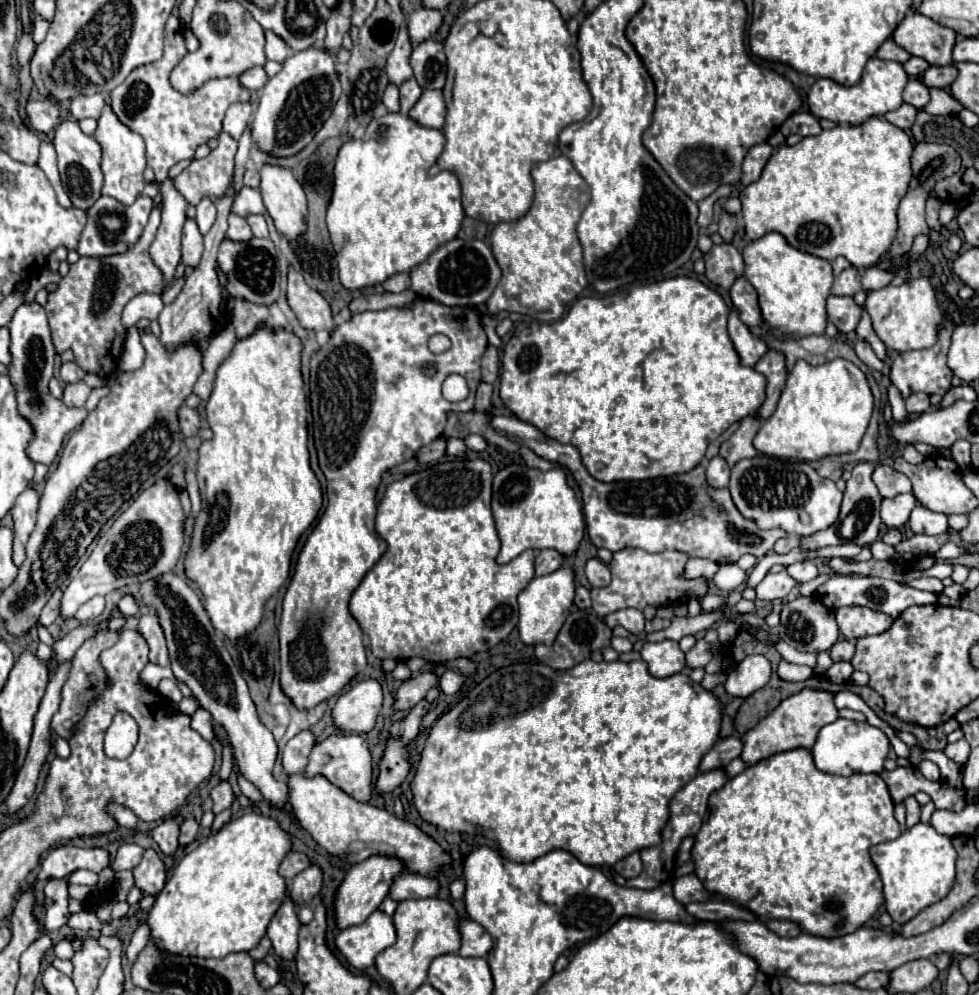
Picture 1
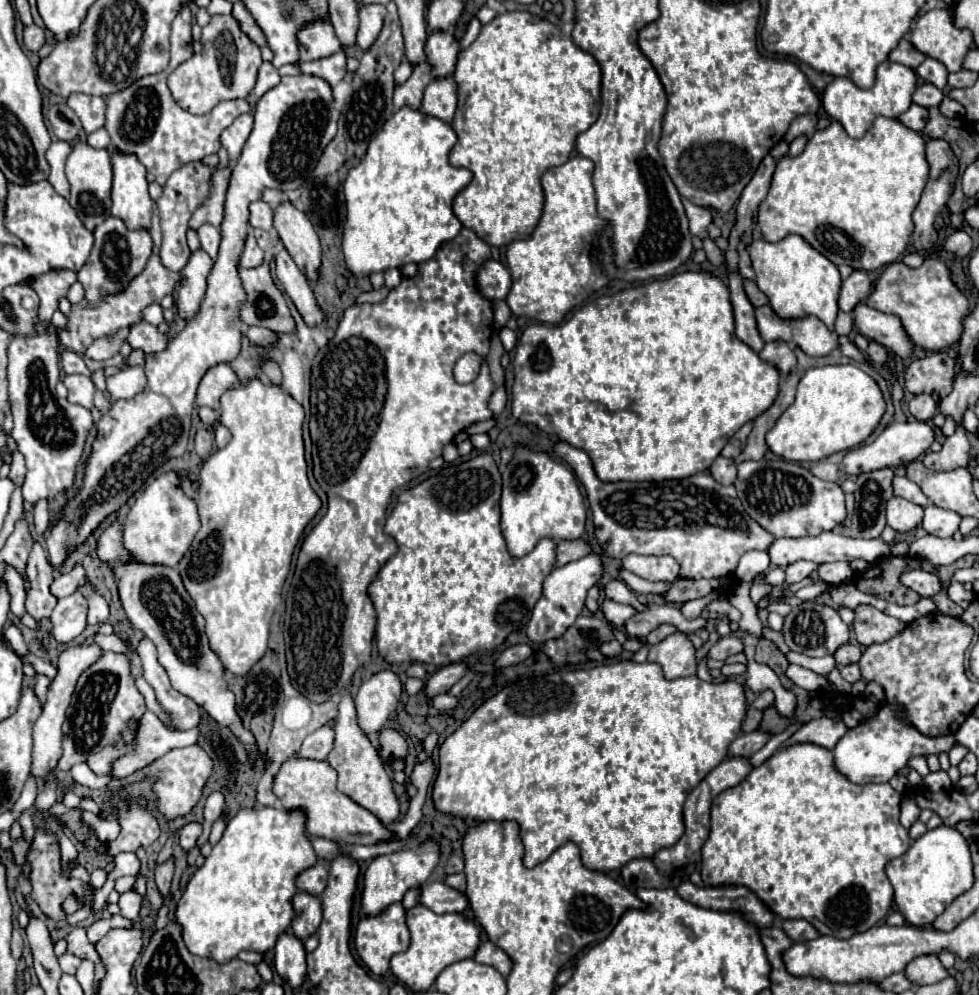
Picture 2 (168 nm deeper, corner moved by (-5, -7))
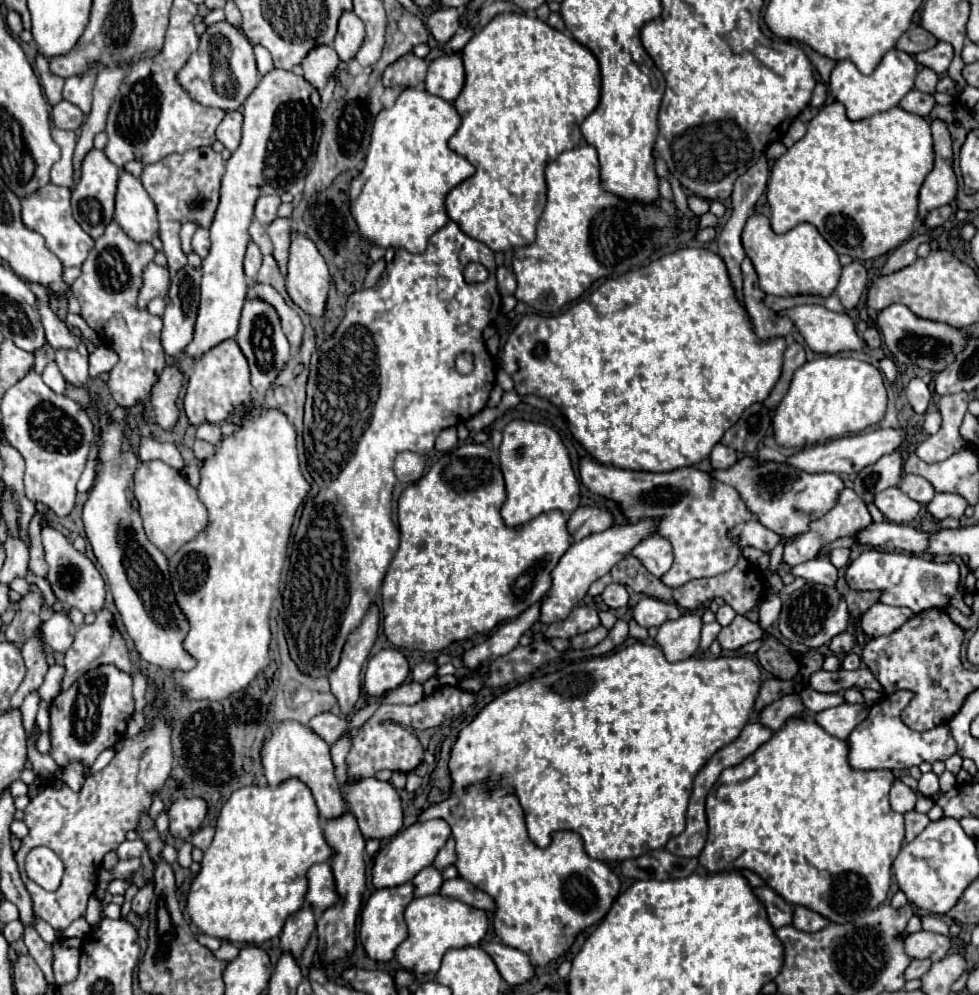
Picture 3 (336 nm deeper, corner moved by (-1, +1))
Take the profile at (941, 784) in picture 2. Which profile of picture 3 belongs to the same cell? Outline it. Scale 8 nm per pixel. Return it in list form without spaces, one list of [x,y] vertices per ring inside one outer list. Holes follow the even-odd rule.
[[[933,772],[923,774],[923,776],[919,778],[919,790],[921,790],[921,794],[925,794],[925,796],[937,798],[937,794],[939,794],[939,778],[937,778],[937,774],[933,774]]]

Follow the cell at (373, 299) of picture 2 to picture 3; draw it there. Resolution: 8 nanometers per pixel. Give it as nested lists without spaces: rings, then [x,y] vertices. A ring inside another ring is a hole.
[[[381,258],[381,260],[377,260],[371,268],[369,268],[369,272],[367,272],[367,278],[365,278],[365,288],[371,288],[371,286],[375,286],[375,282],[379,280],[379,276],[381,276],[381,272],[385,270],[385,260]]]

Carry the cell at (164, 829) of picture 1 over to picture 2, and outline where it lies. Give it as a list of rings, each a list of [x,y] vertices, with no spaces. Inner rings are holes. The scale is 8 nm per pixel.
[[[173,856],[155,866],[155,880],[157,880],[157,886],[159,886],[163,896],[169,892],[169,884],[171,884],[173,872],[175,872],[175,858]]]

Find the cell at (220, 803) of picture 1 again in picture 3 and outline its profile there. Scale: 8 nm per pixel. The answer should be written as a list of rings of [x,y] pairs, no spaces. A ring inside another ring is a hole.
[[[201,828],[199,832],[195,832],[195,834],[191,836],[191,844],[193,844],[195,848],[203,850],[203,852],[209,848],[211,840],[213,840],[213,828]]]

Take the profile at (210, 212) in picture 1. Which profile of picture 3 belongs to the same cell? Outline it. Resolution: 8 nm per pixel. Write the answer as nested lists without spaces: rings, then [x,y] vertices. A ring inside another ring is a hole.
[[[197,228],[195,236],[193,236],[193,250],[201,258],[205,258],[207,252],[209,252],[209,246],[211,246],[211,242],[209,242],[209,230],[207,228]]]

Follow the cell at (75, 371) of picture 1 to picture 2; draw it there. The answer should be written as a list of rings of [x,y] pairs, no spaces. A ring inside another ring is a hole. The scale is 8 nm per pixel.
[[[63,350],[61,352],[61,368],[65,374],[83,374],[83,376],[91,376],[91,370],[87,368],[87,364],[83,362],[81,356],[77,356],[71,350]]]

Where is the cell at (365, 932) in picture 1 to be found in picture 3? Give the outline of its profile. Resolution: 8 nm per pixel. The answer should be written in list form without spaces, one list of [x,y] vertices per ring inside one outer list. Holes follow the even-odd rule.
[[[407,882],[401,886],[393,886],[393,888],[381,888],[371,894],[371,898],[367,900],[361,912],[361,928],[359,928],[359,940],[363,942],[363,948],[369,958],[387,962],[395,956],[397,946],[407,938],[407,924],[403,920],[403,910],[415,898],[413,892],[415,892],[415,886]]]

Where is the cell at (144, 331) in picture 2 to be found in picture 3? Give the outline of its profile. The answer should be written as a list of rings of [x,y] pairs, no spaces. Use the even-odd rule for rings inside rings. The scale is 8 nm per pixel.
[[[111,222],[107,226],[105,234],[95,240],[93,250],[89,252],[85,264],[81,266],[81,270],[83,270],[81,276],[71,286],[73,296],[81,304],[81,316],[83,316],[83,320],[97,332],[97,336],[101,338],[101,342],[105,346],[113,348],[119,354],[119,362],[109,372],[111,378],[107,382],[109,388],[111,388],[111,394],[113,394],[113,398],[115,398],[115,402],[119,406],[135,406],[135,404],[143,402],[151,394],[151,388],[153,388],[153,384],[157,380],[157,374],[165,368],[165,354],[163,354],[163,348],[161,348],[161,342],[159,342],[159,334],[161,334],[163,322],[161,322],[159,316],[153,316],[147,310],[137,308],[137,304],[135,304],[137,294],[139,294],[139,288],[143,286],[143,268],[149,262],[153,262],[153,258],[155,258],[155,248],[151,244],[133,242],[119,228],[119,224]]]

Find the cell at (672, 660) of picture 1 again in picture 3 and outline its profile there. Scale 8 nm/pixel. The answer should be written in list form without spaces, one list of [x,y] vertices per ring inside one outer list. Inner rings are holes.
[[[683,614],[677,620],[669,620],[659,626],[657,644],[661,646],[667,660],[677,662],[691,658],[699,650],[699,634],[701,634],[701,616],[699,614]]]

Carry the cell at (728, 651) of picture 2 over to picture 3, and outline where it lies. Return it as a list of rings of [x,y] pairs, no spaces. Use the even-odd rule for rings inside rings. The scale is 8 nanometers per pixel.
[[[737,614],[735,620],[719,632],[717,640],[723,650],[737,650],[753,640],[759,640],[761,636],[763,636],[763,628],[759,628],[759,624]]]

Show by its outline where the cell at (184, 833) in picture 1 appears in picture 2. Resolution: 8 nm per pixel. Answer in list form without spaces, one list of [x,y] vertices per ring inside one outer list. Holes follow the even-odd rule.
[[[191,822],[187,826],[181,828],[179,832],[179,844],[183,850],[193,850],[197,846],[197,840],[201,836],[201,824],[199,822]]]

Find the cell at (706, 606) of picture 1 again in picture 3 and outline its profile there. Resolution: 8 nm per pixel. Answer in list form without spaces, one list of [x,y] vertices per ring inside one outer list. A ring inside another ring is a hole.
[[[643,598],[633,608],[633,620],[641,624],[643,628],[649,626],[661,626],[667,620],[677,620],[681,616],[681,610],[675,602],[663,602],[657,598]]]

